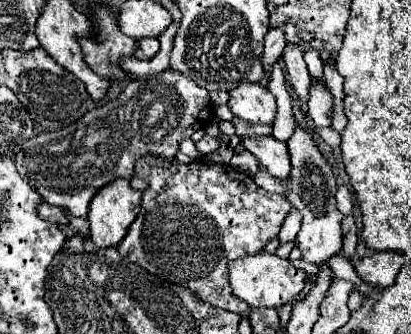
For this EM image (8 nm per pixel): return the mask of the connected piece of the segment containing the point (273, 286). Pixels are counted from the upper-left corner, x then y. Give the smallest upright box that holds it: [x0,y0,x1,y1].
[229,253,307,309]

